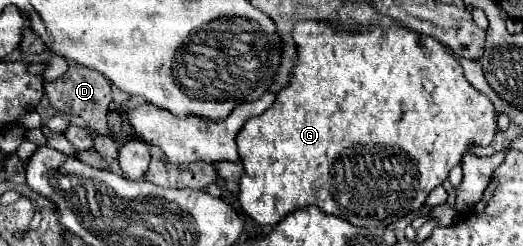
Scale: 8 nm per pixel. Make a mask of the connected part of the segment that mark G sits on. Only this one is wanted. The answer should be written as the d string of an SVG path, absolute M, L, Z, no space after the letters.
M299 20L293 26L293 42L297 46L297 56L295 56L295 66L291 70L287 86L283 86L277 92L277 98L269 110L265 110L259 116L249 118L237 134L239 156L245 166L245 176L239 180L239 188L241 188L239 202L243 210L257 224L275 226L289 212L313 204L313 206L319 206L323 212L339 216L355 226L369 228L369 230L385 230L391 222L397 222L409 216L411 212L417 212L423 206L427 194L435 186L447 180L451 168L455 168L461 162L471 142L479 146L489 146L497 134L497 112L495 112L493 102L467 82L459 60L451 56L451 52L443 44L439 44L435 38L411 32L407 28L381 28L381 26L359 28L355 26L349 30L339 30L331 22Z

